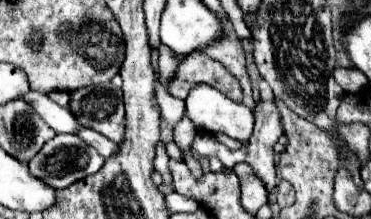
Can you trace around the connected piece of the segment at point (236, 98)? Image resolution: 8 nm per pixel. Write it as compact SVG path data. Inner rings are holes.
M191 52L177 70L177 76L167 85L168 91L173 96L187 96L189 90L197 84L209 84L219 88L229 96L233 102L241 102L241 86L239 82L215 60L207 58L203 52Z

